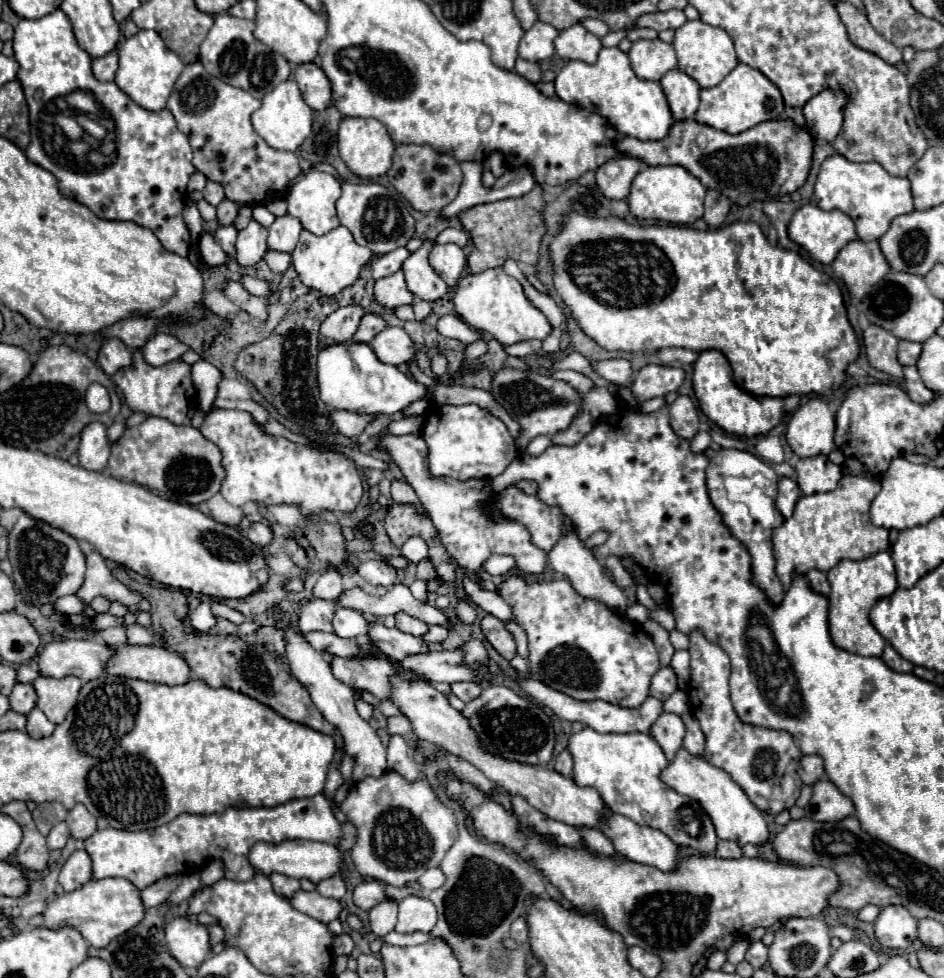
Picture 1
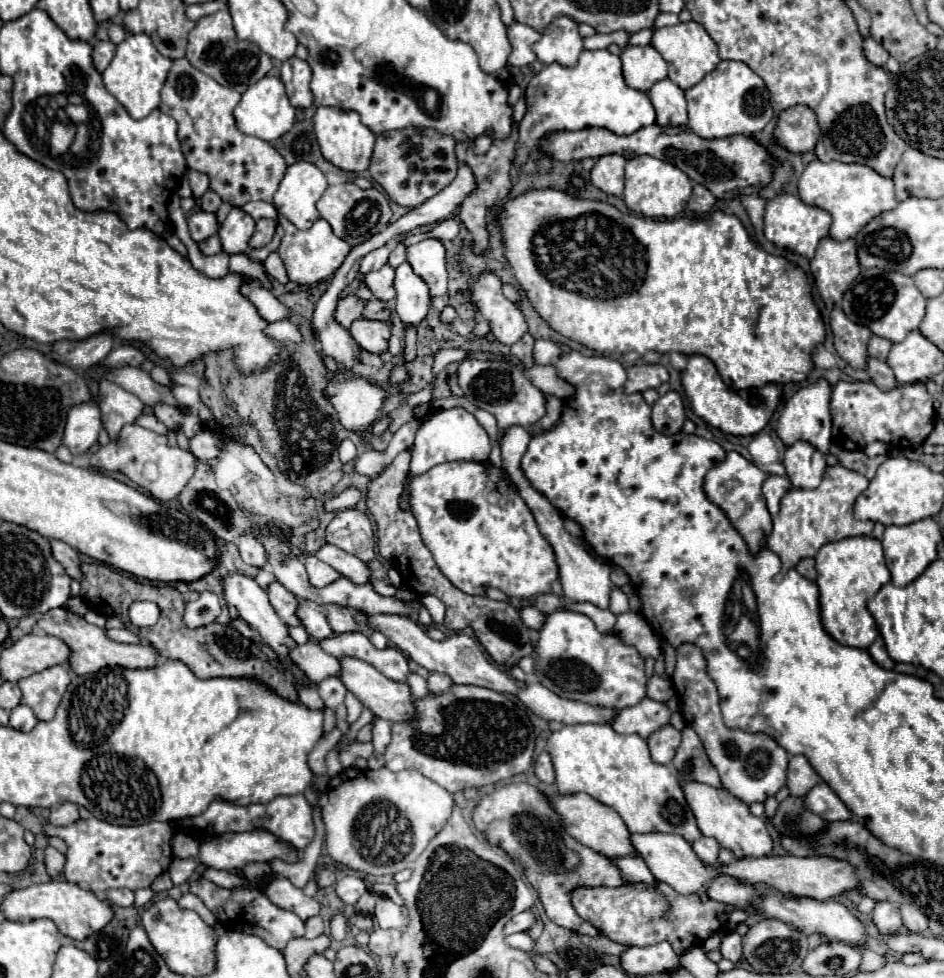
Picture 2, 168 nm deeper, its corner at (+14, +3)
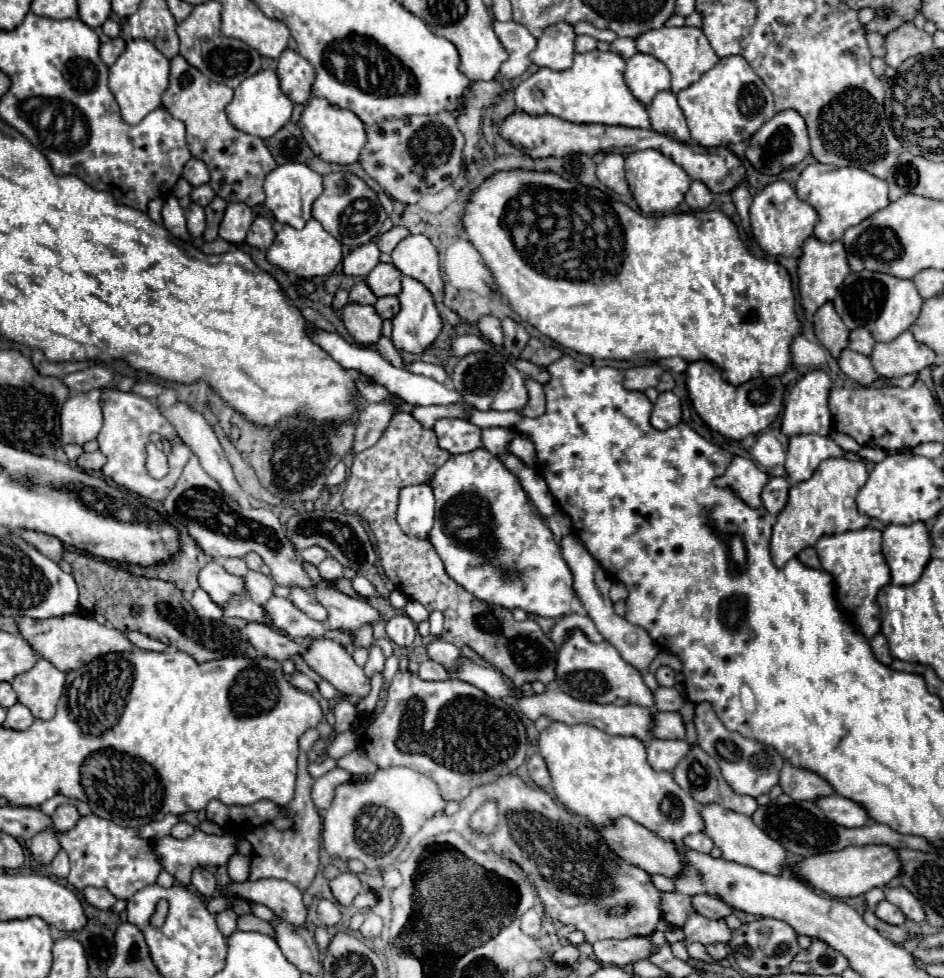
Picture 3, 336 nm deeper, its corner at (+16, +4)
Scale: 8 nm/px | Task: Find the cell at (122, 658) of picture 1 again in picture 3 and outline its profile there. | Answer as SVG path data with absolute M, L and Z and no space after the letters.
M62 616L62 618L48 618L48 620L34 620L34 618L20 618L18 630L22 638L32 646L32 650L40 656L52 662L62 672L76 670L88 660L94 660L96 656L104 656L104 652L126 652L128 648L134 648L132 642L118 632L112 626L102 626L90 616Z

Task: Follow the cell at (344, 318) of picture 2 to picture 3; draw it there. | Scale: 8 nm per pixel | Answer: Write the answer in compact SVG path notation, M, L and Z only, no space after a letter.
M358 282L354 284L354 288L350 290L350 302L358 302L358 304L374 304L378 298L374 296L374 292L368 288L366 282Z

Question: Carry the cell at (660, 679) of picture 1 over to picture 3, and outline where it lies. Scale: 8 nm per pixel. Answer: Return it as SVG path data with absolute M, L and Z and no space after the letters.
M658 688L654 692L654 702L658 712L678 712L686 704L686 696L676 688Z

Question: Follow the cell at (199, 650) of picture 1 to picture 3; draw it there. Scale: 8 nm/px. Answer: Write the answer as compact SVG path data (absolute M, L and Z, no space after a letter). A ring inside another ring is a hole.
M64 552L62 558L72 566L72 574L78 582L78 588L80 588L80 604L86 612L90 614L102 614L116 630L120 632L132 632L132 630L138 630L138 632L144 632L156 640L164 640L168 646L174 646L182 652L188 652L190 656L194 656L196 660L204 662L204 660L216 660L220 656L256 656L256 650L252 648L252 644L248 644L248 640L244 640L244 636L240 634L240 630L234 630L230 628L228 624L224 622L216 622L216 620L208 620L208 618L200 618L194 608L184 600L182 592L170 584L170 582L164 582L164 580L154 580L154 578L142 578L142 576L136 576L124 568L116 568L104 560L96 560L94 556L88 556L88 554L78 554L78 552ZM134 606L140 608L138 614L134 614Z

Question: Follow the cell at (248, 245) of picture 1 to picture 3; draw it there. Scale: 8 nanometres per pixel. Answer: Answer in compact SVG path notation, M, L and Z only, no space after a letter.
M228 204L226 214L220 222L220 238L230 244L244 242L244 236L254 220L254 212L246 204Z

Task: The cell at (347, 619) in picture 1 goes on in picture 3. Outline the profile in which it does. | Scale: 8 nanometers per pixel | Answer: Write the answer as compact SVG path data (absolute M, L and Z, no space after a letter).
M272 596L262 608L264 608L264 614L270 620L272 628L284 632L286 636L314 640L314 638L322 638L326 632L324 622L304 616L304 612L300 612L298 608L292 608L292 604L288 604L286 598Z

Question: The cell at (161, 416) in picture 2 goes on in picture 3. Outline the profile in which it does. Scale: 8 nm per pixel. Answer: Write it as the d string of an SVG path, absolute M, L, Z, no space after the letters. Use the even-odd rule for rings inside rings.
M106 388L104 396L100 396L100 406L102 406L102 414L104 414L104 426L96 440L100 444L100 452L106 456L106 464L104 464L102 472L108 478L112 478L114 484L122 486L124 490L128 490L136 496L142 496L142 498L162 502L168 496L168 492L174 488L178 476L182 474L182 468L192 454L190 448L180 440L174 426L162 416L162 412L146 398L140 398L132 392L118 392L118 390ZM152 434L160 434L172 446L172 450L168 454L170 470L162 480L152 478L146 470L146 444Z

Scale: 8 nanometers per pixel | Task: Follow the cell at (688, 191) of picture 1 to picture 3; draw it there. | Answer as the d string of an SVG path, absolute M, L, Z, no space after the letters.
M638 150L626 156L626 180L630 184L632 196L644 214L650 212L672 212L688 192L692 178L670 158L658 150Z

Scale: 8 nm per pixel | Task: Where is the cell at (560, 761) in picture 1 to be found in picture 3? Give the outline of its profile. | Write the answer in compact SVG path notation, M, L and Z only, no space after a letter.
M534 754L528 760L528 776L542 788L542 790L550 790L550 774L546 768L546 762L540 754Z

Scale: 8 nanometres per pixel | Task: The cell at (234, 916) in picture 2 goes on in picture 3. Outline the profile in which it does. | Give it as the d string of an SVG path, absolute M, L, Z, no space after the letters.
M194 868L192 872L192 886L202 894L202 896L212 896L216 892L216 878L212 872L206 868Z

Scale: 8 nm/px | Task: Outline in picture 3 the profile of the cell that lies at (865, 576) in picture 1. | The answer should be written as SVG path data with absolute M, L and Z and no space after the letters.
M866 526L854 532L822 536L816 542L816 552L822 568L834 576L840 606L848 616L852 616L856 628L870 640L880 632L880 608L876 602L878 590L890 582L890 570L882 556L882 532Z

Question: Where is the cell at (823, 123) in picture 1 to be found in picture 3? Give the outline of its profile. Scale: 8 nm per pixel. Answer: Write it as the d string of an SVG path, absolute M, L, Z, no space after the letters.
M792 110L778 112L772 120L768 120L768 124L764 124L764 128L760 128L760 132L756 132L756 136L750 138L746 148L746 160L760 174L768 174L768 176L778 176L780 172L800 164L808 154L810 154L810 142L808 142L804 118Z

